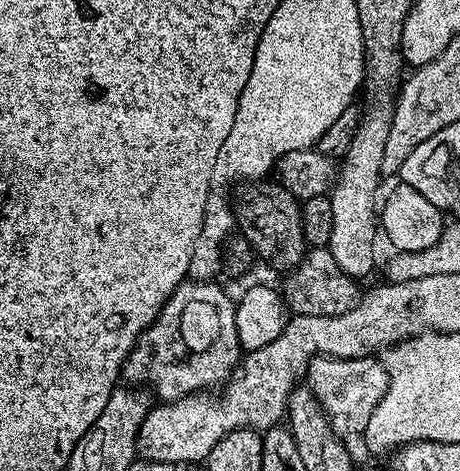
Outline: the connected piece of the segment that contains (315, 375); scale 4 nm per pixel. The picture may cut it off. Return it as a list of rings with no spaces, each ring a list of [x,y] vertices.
[[[374,356],[313,358],[308,371],[308,385],[322,405],[322,411],[328,416],[334,431],[339,438],[346,440],[349,434],[361,435],[368,420],[372,420],[372,412],[376,412],[376,404],[380,404],[388,388],[388,372],[385,365]]]

